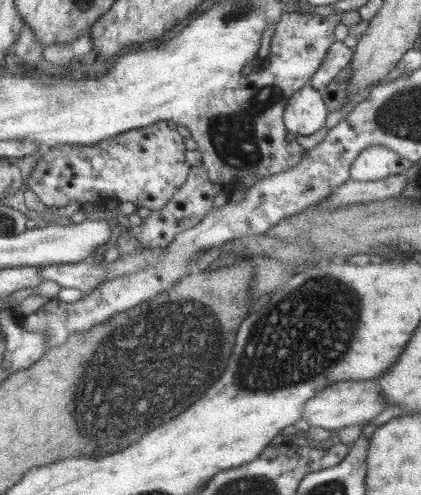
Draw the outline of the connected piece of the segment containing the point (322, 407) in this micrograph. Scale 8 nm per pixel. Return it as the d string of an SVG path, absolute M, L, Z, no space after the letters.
M374 380L339 381L331 383L315 394L315 396L309 398L309 401L303 405L303 415L301 417L307 421L308 426L319 426L319 428L329 431L345 426L366 424L385 408L383 391Z

